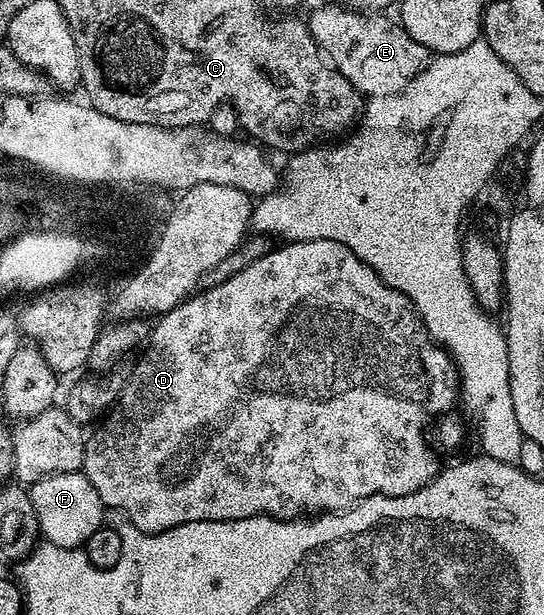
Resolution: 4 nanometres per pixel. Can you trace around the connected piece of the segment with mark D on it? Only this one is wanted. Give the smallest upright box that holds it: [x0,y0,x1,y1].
[81,240,461,534]

